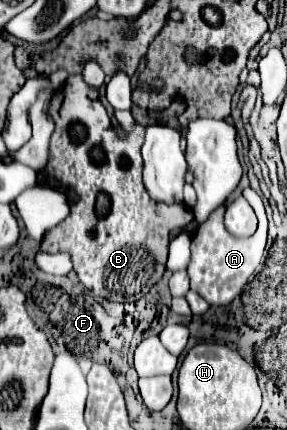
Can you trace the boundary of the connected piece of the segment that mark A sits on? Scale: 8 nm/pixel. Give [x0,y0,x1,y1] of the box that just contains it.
[187,201,267,305]

